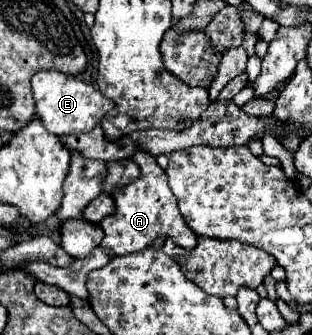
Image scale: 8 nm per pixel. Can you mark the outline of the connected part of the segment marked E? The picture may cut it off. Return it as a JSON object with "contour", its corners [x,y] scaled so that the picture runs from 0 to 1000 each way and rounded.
{"contour":[[[179,206],[122,212],[103,230],[103,278],[115,296],[115,343],[141,361],[141,379],[173,403],[295,391],[308,373],[321,373],[327,349],[359,325],[359,301],[333,290],[301,254],[269,248],[237,224],[192,218]]]}

